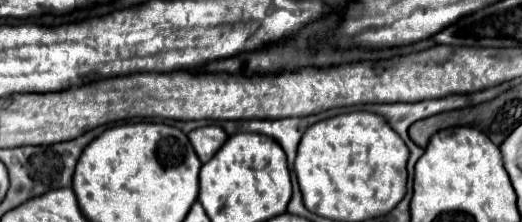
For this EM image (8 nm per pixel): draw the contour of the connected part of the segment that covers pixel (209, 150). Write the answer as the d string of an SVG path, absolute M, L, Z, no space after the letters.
M205 125L205 127L193 129L189 133L189 139L191 139L201 163L207 163L227 141L227 133L219 125Z

